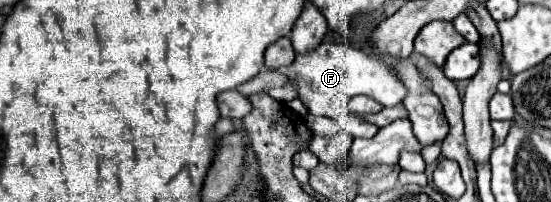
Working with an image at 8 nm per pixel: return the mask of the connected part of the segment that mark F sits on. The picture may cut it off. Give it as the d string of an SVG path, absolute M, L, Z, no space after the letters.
M320 43L310 53L298 53L294 63L286 67L286 75L298 89L300 101L310 109L312 115L338 117L346 103L354 95L366 95L384 107L400 103L406 95L406 87L396 79L396 75L386 67L386 63L366 55L348 43Z

